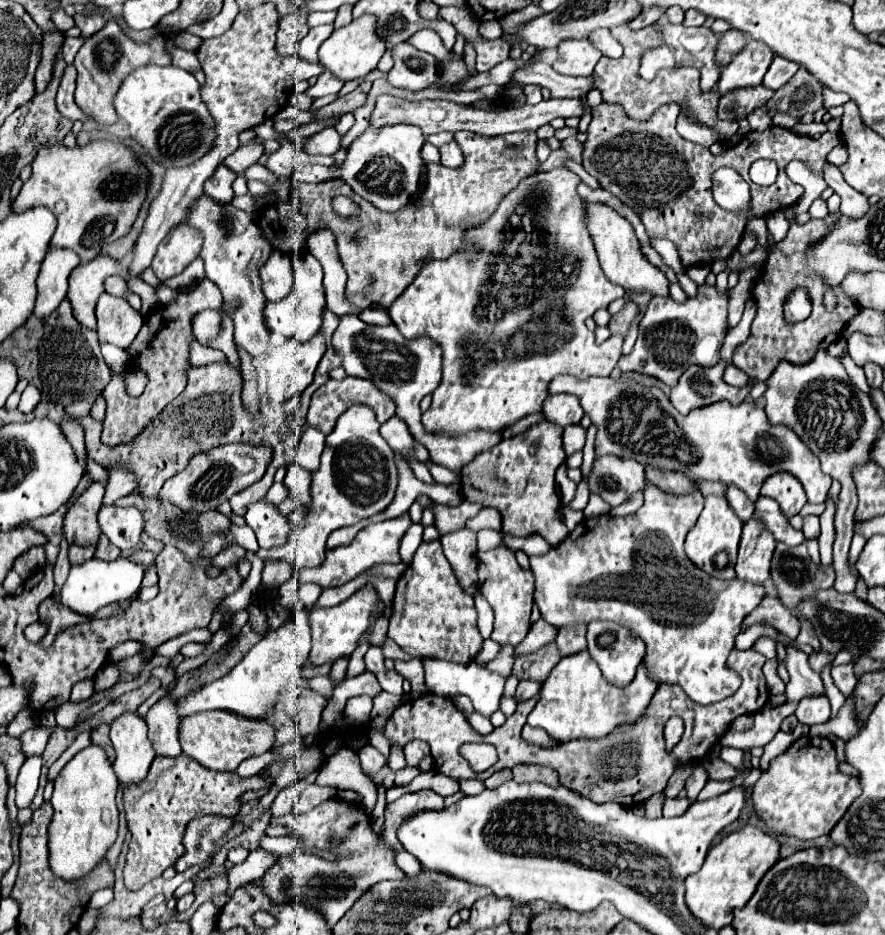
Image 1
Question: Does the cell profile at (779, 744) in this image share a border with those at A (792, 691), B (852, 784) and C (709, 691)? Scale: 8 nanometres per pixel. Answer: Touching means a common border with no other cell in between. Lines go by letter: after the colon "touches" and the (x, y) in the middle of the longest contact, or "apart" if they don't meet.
A: apart
B: touches (776, 757)
C: apart

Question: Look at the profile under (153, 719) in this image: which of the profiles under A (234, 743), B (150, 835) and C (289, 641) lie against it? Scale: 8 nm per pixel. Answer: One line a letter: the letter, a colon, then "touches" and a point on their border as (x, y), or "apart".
A: touches (179, 734)
B: touches (168, 755)
C: touches (177, 710)

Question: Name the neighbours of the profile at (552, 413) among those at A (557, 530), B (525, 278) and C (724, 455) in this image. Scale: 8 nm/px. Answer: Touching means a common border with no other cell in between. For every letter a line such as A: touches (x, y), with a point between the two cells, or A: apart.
A: touches (554, 423)
B: touches (542, 403)
C: touches (579, 401)

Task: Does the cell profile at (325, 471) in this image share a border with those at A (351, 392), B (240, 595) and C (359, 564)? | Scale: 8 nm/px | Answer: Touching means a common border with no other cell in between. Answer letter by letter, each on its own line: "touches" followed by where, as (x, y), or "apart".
A: touches (351, 406)
B: touches (260, 557)
C: touches (315, 566)

